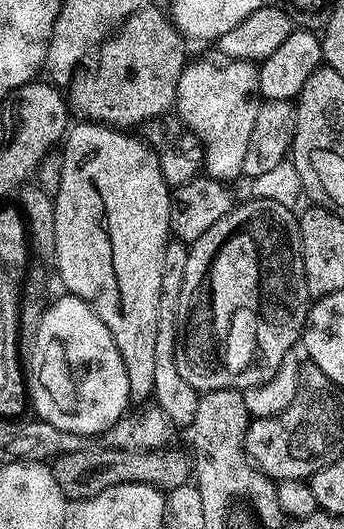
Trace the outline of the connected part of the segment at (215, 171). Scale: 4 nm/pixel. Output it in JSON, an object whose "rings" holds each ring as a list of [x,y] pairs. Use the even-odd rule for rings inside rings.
{"rings":[[[232,60],[222,63],[220,66],[217,62],[190,61],[179,76],[175,110],[184,129],[197,134],[205,145],[204,173],[229,184],[232,178],[242,177],[247,144],[251,144],[251,132],[263,99],[254,63]]]}

